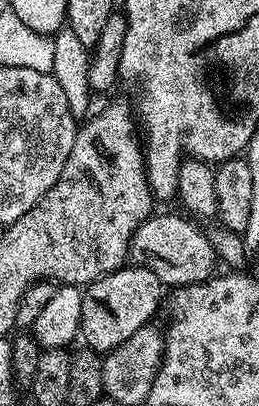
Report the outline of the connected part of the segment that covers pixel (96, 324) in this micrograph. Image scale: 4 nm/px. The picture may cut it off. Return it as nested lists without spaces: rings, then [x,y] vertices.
[[[137,263],[106,273],[91,285],[85,286],[82,295],[82,327],[80,337],[99,355],[111,353],[128,335],[136,335],[140,327],[155,320],[154,312],[162,301],[164,286],[151,269]]]

